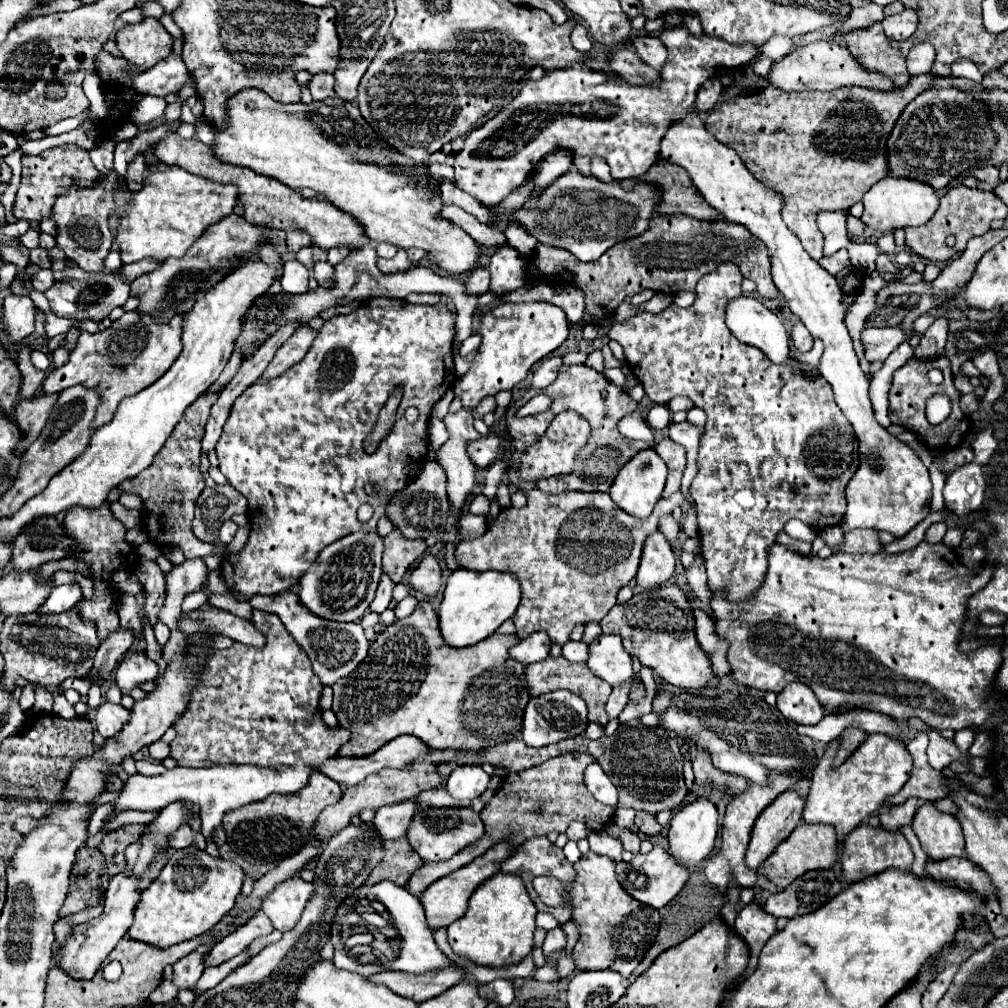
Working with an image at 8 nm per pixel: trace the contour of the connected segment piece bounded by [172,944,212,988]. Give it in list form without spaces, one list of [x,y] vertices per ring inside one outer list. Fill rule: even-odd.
[[[212,944],[208,946],[200,946],[198,950],[194,950],[192,954],[180,958],[174,964],[174,972],[172,972],[172,982],[178,988],[194,988],[194,984],[198,982],[198,978],[202,976],[204,964],[202,964],[202,954],[208,952],[212,948]]]

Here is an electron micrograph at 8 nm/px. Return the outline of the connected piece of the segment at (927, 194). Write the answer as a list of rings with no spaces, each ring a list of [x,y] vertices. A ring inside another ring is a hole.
[[[884,178],[884,180],[876,182],[864,194],[862,204],[864,204],[862,220],[866,222],[866,226],[880,234],[886,234],[886,232],[894,232],[898,228],[922,226],[924,222],[928,222],[930,216],[934,216],[934,212],[938,210],[938,194],[928,184],[916,182],[916,180]]]

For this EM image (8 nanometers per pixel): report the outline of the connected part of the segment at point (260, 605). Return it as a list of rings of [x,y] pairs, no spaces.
[[[292,590],[280,592],[276,596],[256,594],[256,596],[246,598],[246,602],[250,602],[250,606],[256,610],[274,612],[280,616],[286,630],[294,636],[294,640],[308,654],[308,658],[312,662],[312,670],[320,678],[322,686],[332,686],[332,684],[336,684],[336,680],[342,680],[344,676],[354,672],[356,666],[368,654],[370,642],[366,640],[364,628],[360,624],[356,624],[356,622],[332,622],[332,620],[324,620],[320,616],[312,616],[312,612],[308,612],[308,608],[304,608],[300,604],[300,598]]]

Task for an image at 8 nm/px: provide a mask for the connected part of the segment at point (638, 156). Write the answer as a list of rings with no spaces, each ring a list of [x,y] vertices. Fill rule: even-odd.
[[[684,26],[664,30],[660,34],[660,40],[668,48],[668,60],[660,70],[662,82],[656,86],[632,86],[626,82],[618,82],[602,70],[592,68],[564,68],[554,70],[552,74],[544,74],[540,80],[528,80],[520,94],[508,106],[504,106],[492,120],[466,136],[464,148],[460,150],[454,166],[456,188],[468,192],[482,204],[498,204],[528,180],[538,160],[556,150],[568,150],[572,156],[604,158],[612,170],[612,178],[616,180],[642,176],[654,164],[660,150],[660,138],[664,136],[670,122],[684,118],[692,110],[700,84],[710,79],[718,66],[742,68],[760,52],[760,48],[756,46],[736,46],[728,44],[722,38],[696,38]]]

